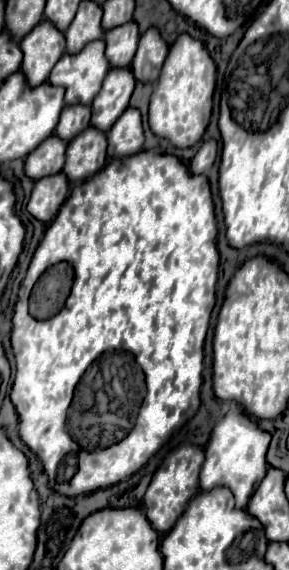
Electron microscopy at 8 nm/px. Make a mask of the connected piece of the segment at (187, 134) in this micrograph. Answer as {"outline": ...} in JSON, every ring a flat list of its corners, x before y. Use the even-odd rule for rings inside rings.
{"outline":[[179,34,169,46,163,72,155,82,155,90,149,100,149,126,157,136,167,138,177,148,193,146,205,132,215,90,215,62,205,50,203,42,191,38,189,34]]}

